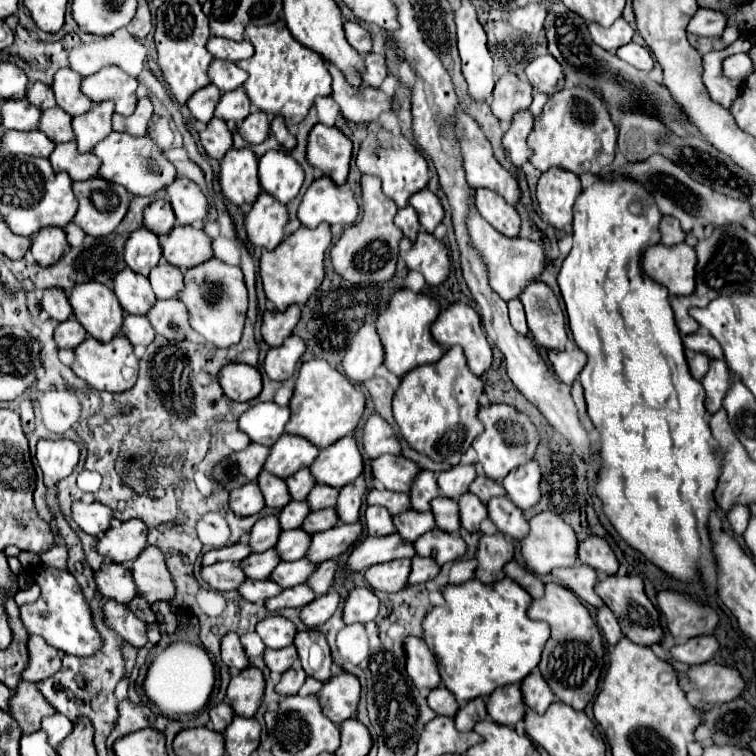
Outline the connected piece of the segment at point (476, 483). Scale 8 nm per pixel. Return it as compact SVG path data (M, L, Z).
M483 472L477 474L477 478L469 486L469 492L473 492L483 504L487 504L489 498L493 496L505 496L505 490L501 488L501 484L497 484L495 480L489 480Z

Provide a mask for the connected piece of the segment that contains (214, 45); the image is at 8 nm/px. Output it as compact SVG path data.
M211 36L207 42L207 50L219 58L219 60L231 60L231 62L239 62L239 60L247 60L253 56L253 44L249 44L247 40L241 42L233 42L227 38L219 38L219 36Z

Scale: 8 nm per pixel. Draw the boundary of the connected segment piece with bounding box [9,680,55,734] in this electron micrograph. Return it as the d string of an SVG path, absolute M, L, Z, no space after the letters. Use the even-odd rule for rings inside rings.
M21 680L9 700L9 714L17 720L23 734L31 734L37 732L41 728L41 720L55 714L55 710L47 704L33 682Z

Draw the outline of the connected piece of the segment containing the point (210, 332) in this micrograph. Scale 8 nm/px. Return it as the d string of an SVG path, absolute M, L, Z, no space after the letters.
M211 258L203 264L185 270L183 280L185 288L177 294L177 300L181 300L187 306L191 328L199 332L203 340L207 344L213 344L215 348L229 348L237 344L241 340L247 312L247 288L243 282L241 268Z

